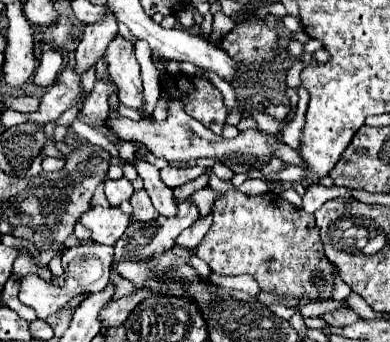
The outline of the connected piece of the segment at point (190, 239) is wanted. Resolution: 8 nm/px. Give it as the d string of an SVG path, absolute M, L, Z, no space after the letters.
M206 215L204 219L198 219L192 227L184 229L184 231L178 235L176 243L178 243L180 247L186 247L186 249L196 249L198 243L200 243L200 239L208 233L208 227L210 227L210 225L212 225L212 215Z

